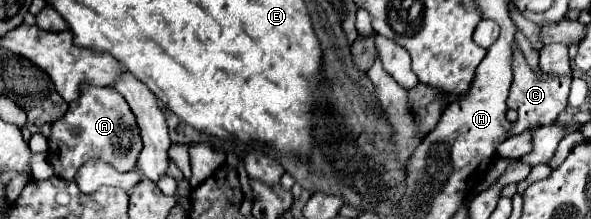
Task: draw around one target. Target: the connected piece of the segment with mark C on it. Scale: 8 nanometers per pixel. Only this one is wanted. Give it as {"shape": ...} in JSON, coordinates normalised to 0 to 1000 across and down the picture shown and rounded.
{"shape":[[[870,205],[870,370],[863,397],[863,443],[860,443],[860,489],[876,507],[876,553],[870,562],[863,616],[876,616],[893,580],[904,571],[931,571],[941,553],[944,516],[958,498],[958,443],[964,416],[968,352],[964,342],[941,342],[941,333],[920,333],[920,324],[904,324],[893,297],[888,260],[880,242],[876,205]]]}

